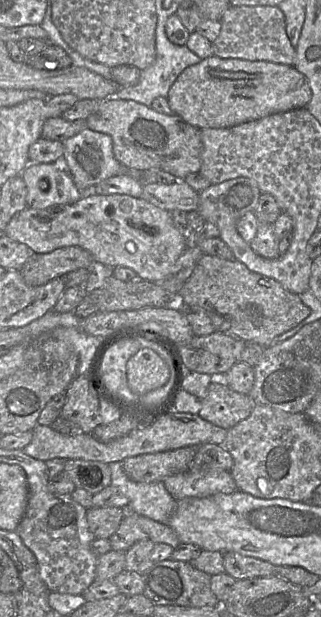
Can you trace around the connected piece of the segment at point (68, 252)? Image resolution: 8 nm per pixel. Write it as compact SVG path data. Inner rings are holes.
M70 246L44 254L32 253L19 271L28 286L37 287L80 268L94 269L93 256L81 247Z

